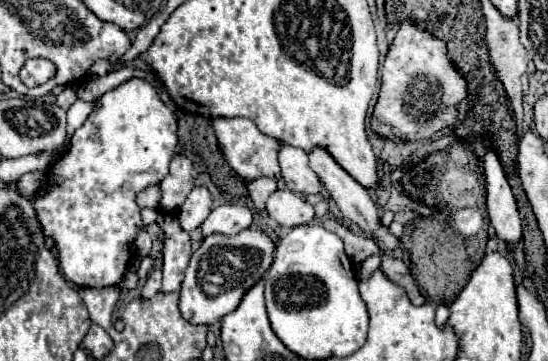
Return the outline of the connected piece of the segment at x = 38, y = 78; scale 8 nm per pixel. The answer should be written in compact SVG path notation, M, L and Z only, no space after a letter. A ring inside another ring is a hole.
M35 60L27 64L29 70L21 72L21 82L27 86L41 86L47 80L51 80L57 72L55 64L49 64L49 60Z

